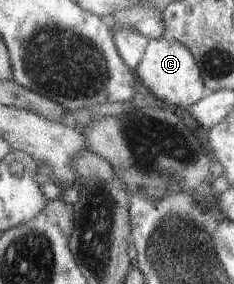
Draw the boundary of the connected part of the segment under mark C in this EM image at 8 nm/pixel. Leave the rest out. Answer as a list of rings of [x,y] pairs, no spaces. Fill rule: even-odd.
[[[162,37],[153,39],[146,51],[143,63],[138,67],[144,84],[159,98],[171,104],[191,108],[212,94],[207,87],[203,70],[189,45],[180,40]]]

